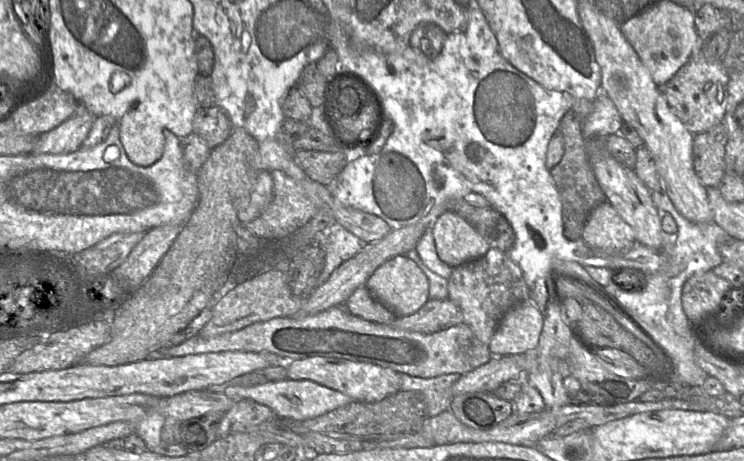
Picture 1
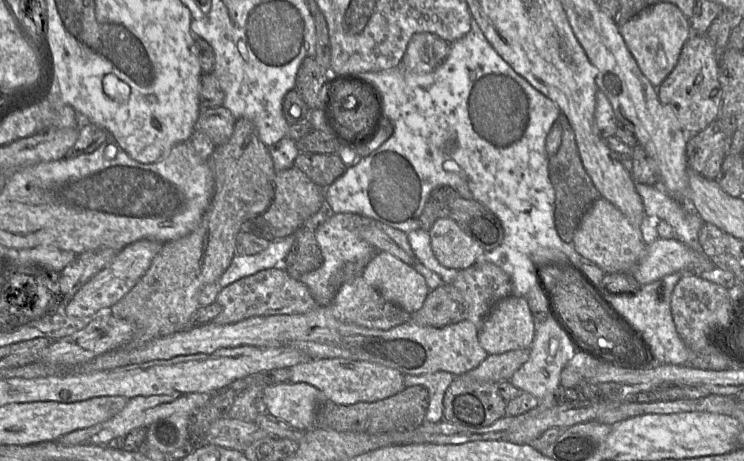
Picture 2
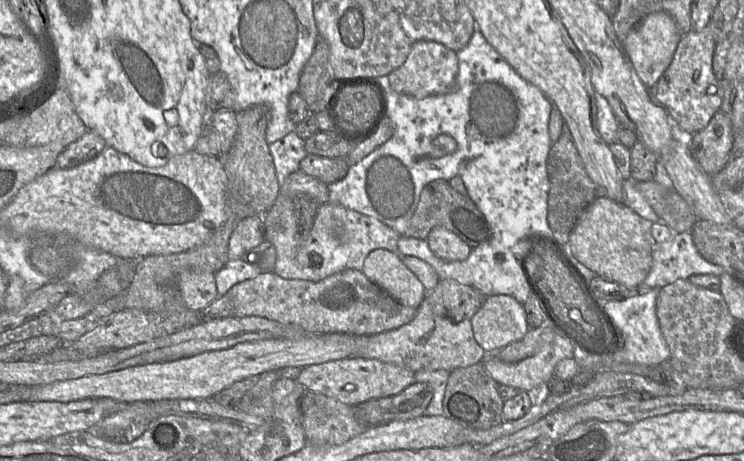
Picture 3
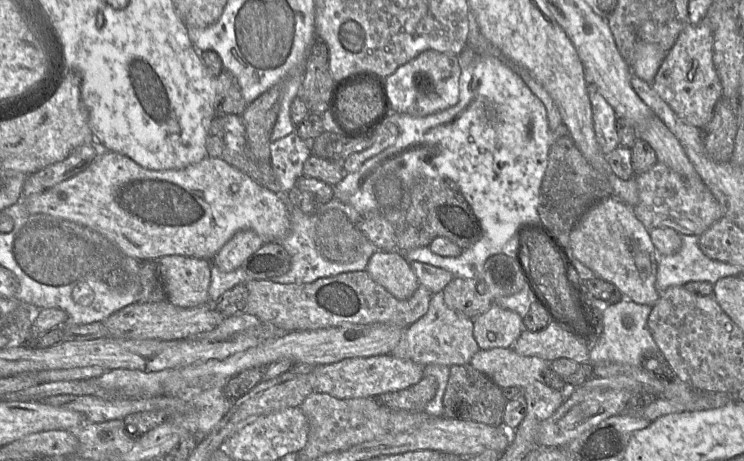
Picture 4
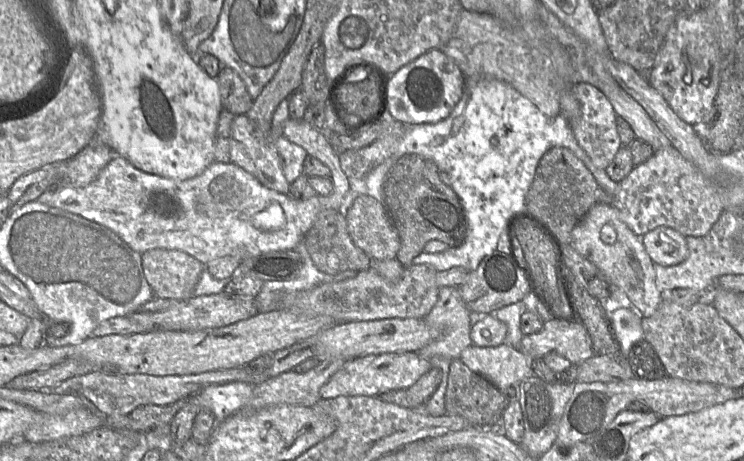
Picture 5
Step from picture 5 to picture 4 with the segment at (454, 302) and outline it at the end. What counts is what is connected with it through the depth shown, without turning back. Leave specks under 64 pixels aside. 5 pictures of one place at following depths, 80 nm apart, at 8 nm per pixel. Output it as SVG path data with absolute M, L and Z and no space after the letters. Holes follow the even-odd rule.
M440 291L432 294L426 314L404 329L399 343L390 354L422 366L436 364L451 367L470 364L479 350L473 335L473 319L450 309Z

